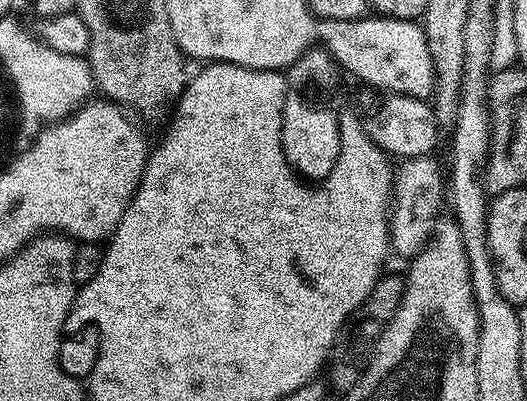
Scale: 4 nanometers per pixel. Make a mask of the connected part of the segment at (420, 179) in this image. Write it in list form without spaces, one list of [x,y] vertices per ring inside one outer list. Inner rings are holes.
[[[433,156],[401,160],[393,178],[389,238],[392,251],[404,258],[412,258],[424,250],[425,243],[433,235],[433,228],[442,215],[441,203],[445,204],[447,200],[447,176],[442,165],[440,168],[435,161]]]

